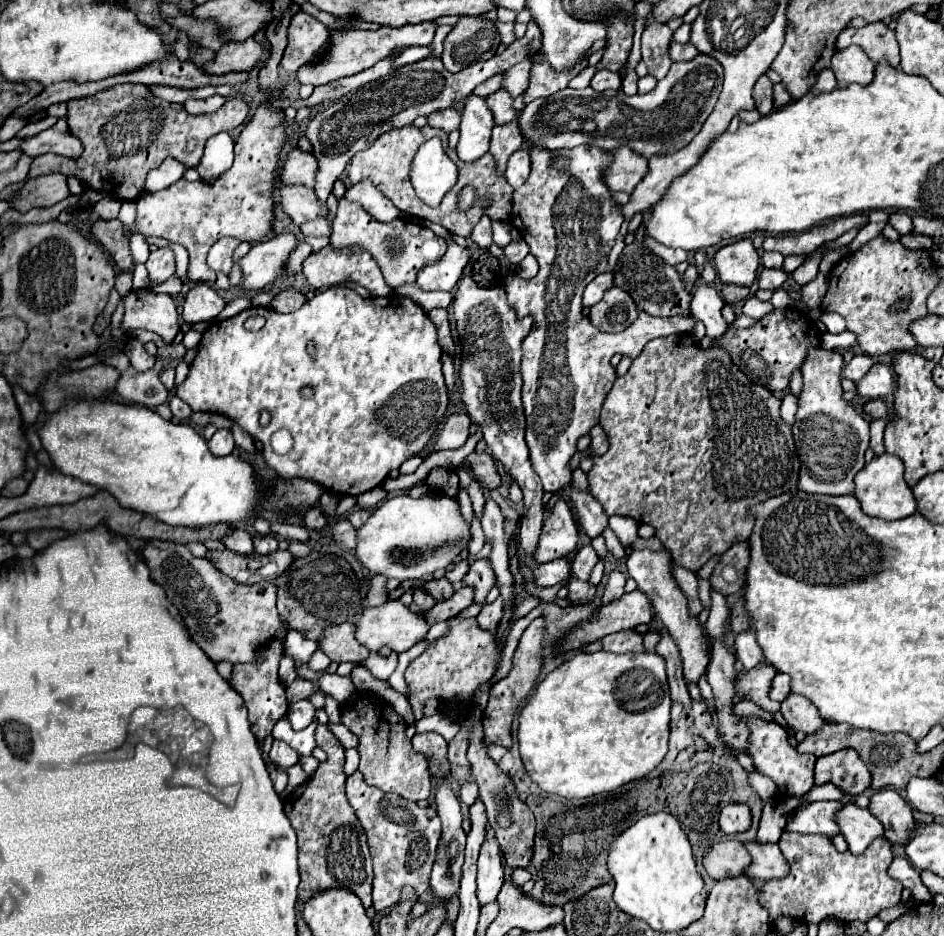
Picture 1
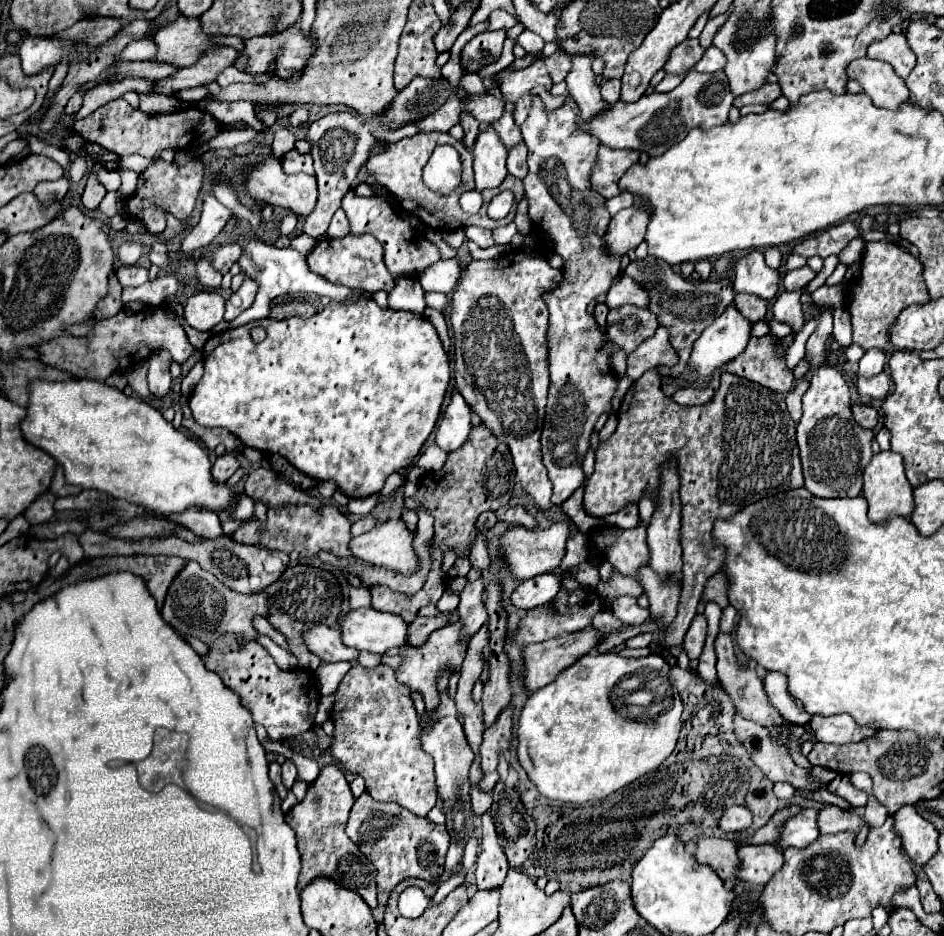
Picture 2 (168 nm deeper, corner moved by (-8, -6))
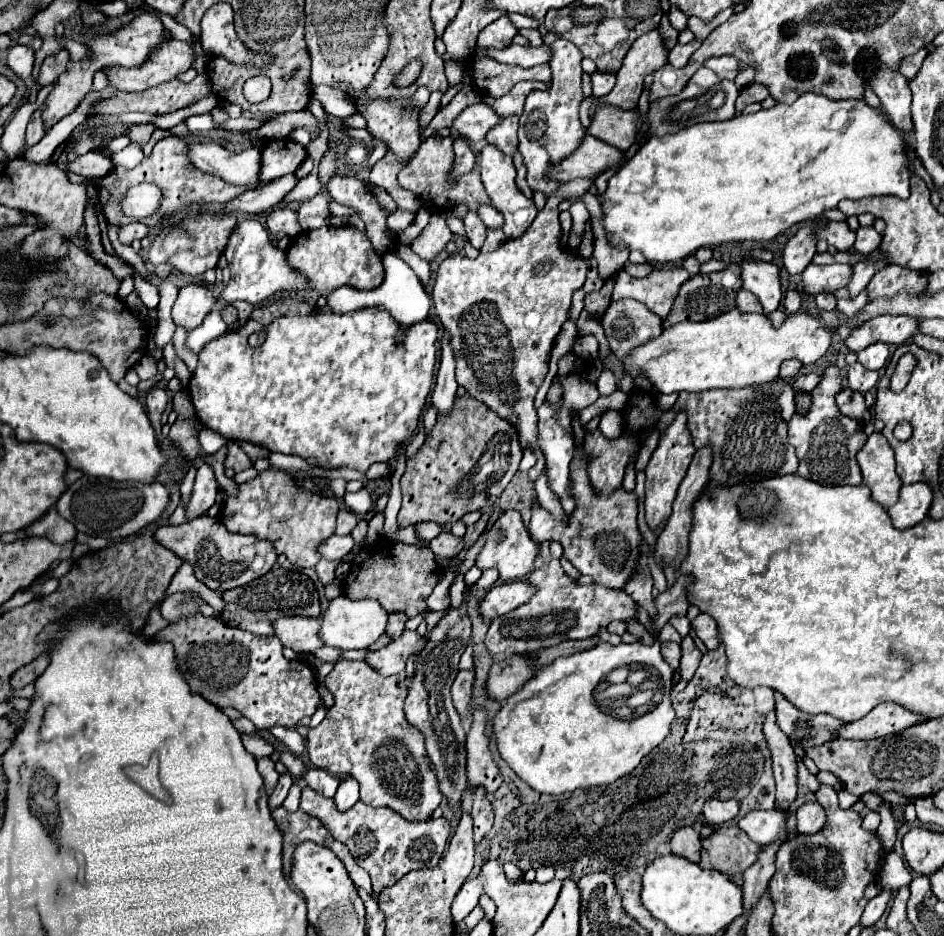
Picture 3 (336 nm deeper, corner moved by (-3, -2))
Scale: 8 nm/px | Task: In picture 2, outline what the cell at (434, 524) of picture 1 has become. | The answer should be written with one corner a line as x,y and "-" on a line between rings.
391,518
383,524
377,524
373,530
355,536
351,540
351,552
355,558
359,558
363,564
371,564
371,566
383,566
387,570
399,572
403,576
413,576
419,570
419,556
413,548
413,540
415,540
415,532
411,532
407,528
407,524
401,518

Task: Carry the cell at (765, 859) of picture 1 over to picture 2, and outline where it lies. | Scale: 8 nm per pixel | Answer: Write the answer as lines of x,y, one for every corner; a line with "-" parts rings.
745,844
739,848
739,858
743,858
743,872
739,872
737,878
749,884
767,884
771,876
783,866
781,850
771,844

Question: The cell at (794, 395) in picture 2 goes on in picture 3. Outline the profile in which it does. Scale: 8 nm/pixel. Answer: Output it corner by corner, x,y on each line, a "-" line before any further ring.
818,374
798,376
798,378
794,380
794,390
796,390
796,392
798,392
798,390
802,390
802,392
812,392
812,390
818,386
820,380
822,380
822,376
818,376

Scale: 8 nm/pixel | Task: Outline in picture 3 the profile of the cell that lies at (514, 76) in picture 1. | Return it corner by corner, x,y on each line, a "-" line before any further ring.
478,48
468,58
468,68
474,78
474,86
486,92
492,98
500,98
512,90
512,86
520,80
538,80
538,82
552,82
552,72
548,64
538,64
532,68
500,64
486,54
484,48

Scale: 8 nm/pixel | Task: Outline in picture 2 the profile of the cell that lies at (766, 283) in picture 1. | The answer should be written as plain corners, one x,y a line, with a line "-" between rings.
803,266
803,268
791,270
791,272
785,274
785,278
783,278
783,288
785,288
785,292
801,290
801,288
803,288
805,284
809,284
813,278
815,278
815,272
813,272
809,266

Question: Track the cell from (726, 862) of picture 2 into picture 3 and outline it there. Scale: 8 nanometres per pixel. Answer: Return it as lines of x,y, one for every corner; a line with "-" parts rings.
684,826
680,830
674,832
672,840
670,840
670,852
676,854
676,856
682,856
694,864
698,864
700,860
700,834
690,828
690,826

